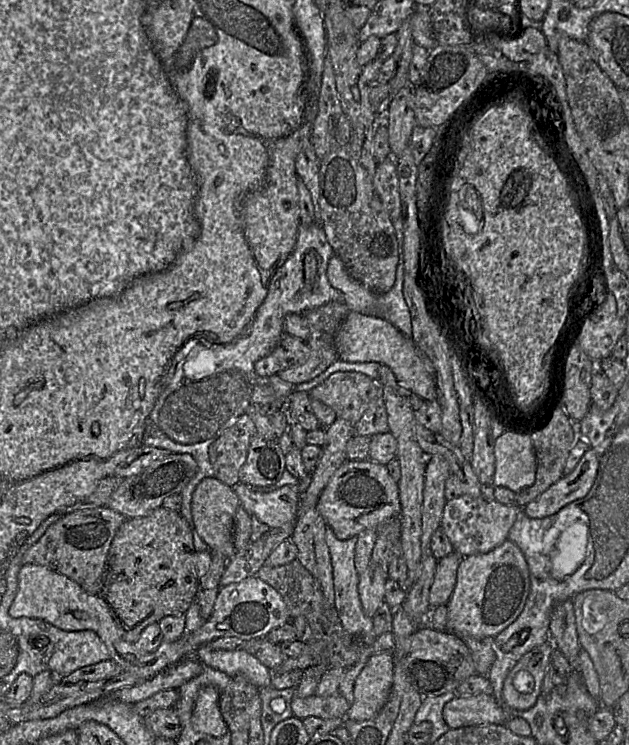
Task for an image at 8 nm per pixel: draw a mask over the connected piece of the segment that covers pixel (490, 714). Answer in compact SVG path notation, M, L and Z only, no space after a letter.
M491 695L457 696L443 708L443 718L451 729L467 726L502 724L507 715Z

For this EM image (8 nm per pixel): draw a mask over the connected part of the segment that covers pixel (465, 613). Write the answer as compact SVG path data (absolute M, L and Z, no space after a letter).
M509 539L487 553L465 556L447 603L447 631L464 638L494 638L519 616L530 589L529 569L520 548Z

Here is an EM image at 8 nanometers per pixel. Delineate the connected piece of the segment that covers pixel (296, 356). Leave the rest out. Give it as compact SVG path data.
M283 333L275 349L269 355L259 359L254 369L261 379L268 379L282 370L303 363L307 356L306 340Z

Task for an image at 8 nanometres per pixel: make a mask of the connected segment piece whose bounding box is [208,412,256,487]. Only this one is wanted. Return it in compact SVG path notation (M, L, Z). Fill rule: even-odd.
M245 412L210 445L208 454L213 477L230 487L239 483L239 470L246 461L250 440L255 433L253 418Z

